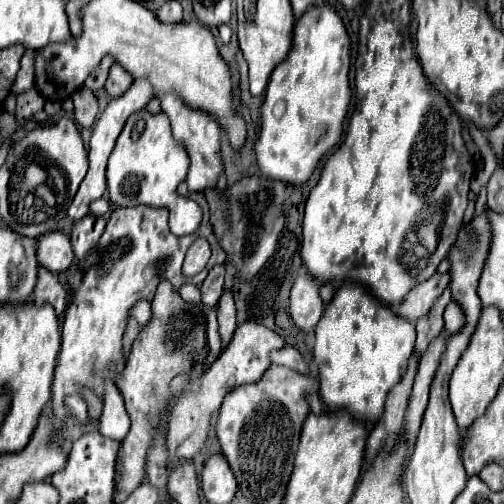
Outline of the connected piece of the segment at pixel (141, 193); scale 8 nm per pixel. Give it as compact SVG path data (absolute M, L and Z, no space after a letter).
M136 111L128 117L116 147L108 161L108 195L118 207L168 207L169 228L174 235L194 235L202 221L202 209L194 201L182 201L176 187L186 179L188 157L174 143L170 135L170 123L164 113L140 115L148 111Z

